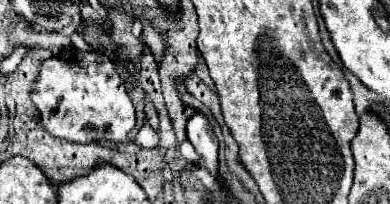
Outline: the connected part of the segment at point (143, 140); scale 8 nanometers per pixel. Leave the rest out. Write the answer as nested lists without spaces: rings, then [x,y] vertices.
[[[143,125],[143,129],[139,129],[135,137],[135,145],[139,145],[141,149],[153,149],[159,145],[159,135],[151,129],[151,125]]]

